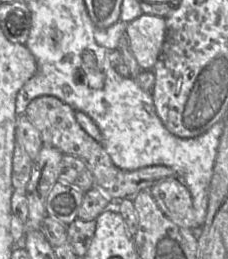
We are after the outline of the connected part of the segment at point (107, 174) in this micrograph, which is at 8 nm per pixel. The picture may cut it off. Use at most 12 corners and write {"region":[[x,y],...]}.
{"region":[[54,96],[24,113],[43,145],[84,162],[108,198],[132,198],[177,178],[167,166],[117,168]]}

